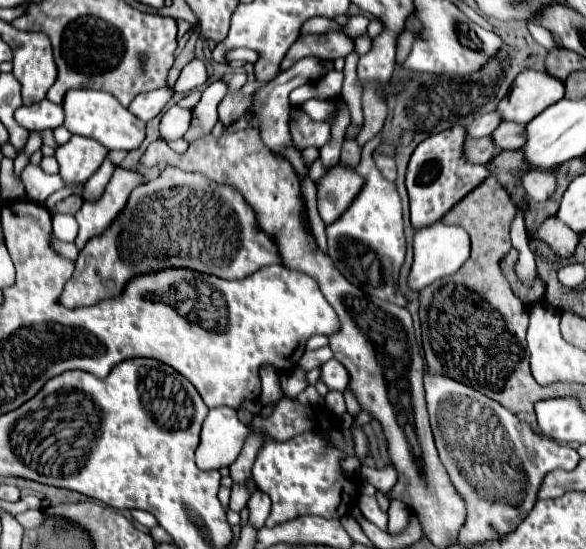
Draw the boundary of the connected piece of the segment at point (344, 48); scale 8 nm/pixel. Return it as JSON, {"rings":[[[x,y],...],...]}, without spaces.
{"rings":[[[321,33],[321,35],[301,35],[293,47],[287,51],[281,69],[289,69],[303,57],[319,57],[319,59],[337,59],[345,57],[353,51],[353,41],[343,33]]]}

